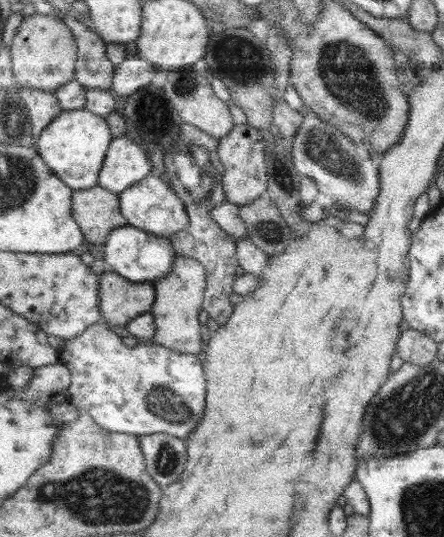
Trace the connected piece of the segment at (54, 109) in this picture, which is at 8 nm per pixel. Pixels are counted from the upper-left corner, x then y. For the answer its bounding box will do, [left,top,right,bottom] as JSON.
[19,86,65,139]

